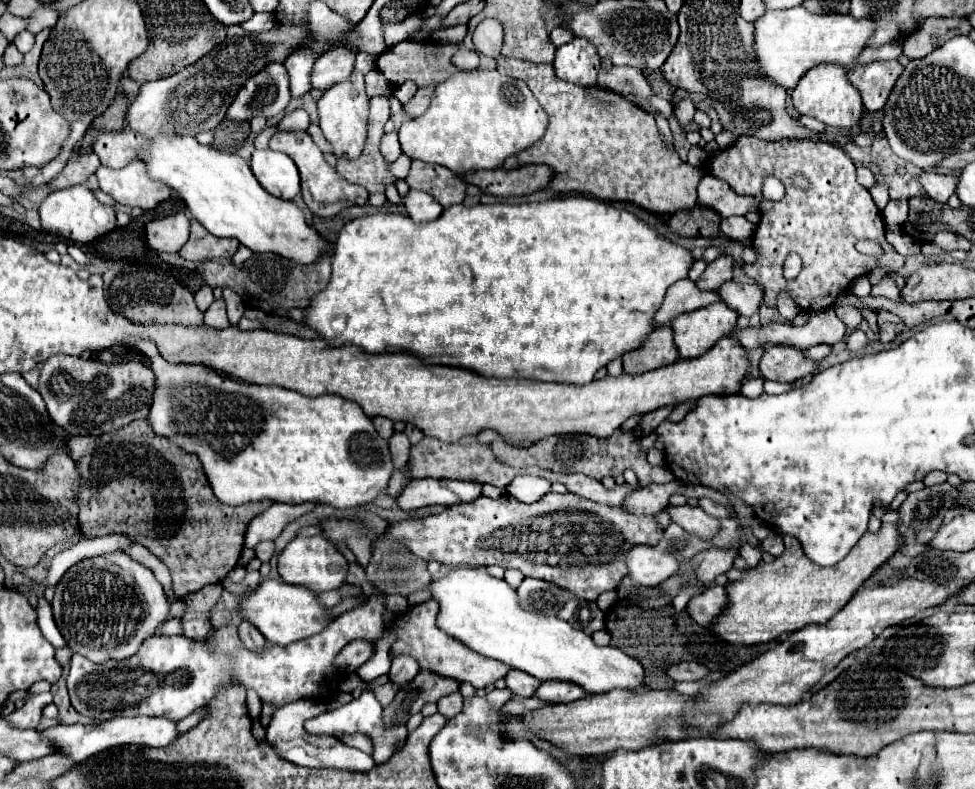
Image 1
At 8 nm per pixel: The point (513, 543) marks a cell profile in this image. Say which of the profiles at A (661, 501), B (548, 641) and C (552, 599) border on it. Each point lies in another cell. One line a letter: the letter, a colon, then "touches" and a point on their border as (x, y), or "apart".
A: touches (636, 514)
B: touches (468, 567)
C: touches (553, 583)

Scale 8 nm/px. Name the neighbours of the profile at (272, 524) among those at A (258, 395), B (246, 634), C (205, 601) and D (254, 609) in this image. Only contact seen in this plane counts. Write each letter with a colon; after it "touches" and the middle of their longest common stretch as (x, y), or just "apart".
A: touches (296, 503)
B: apart
C: apart
D: apart

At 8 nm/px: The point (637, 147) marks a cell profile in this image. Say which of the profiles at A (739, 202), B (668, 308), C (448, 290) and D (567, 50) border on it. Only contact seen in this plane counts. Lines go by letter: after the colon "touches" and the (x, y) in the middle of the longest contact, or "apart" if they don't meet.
A: touches (697, 186)
B: apart
C: touches (594, 197)
D: touches (569, 81)

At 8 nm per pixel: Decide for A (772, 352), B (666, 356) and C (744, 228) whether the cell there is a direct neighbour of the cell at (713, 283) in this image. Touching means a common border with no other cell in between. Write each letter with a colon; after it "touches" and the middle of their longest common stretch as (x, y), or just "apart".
A: apart
B: apart
C: apart

